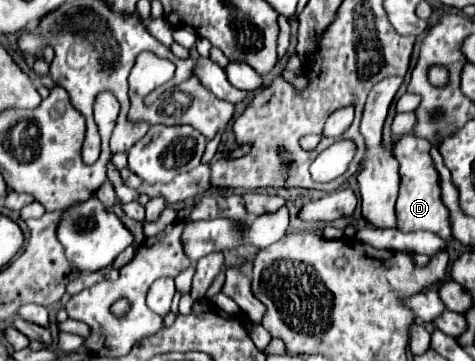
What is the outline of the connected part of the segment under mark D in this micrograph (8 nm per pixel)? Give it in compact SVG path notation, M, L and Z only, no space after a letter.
M403 136L391 148L393 156L401 164L401 190L397 198L397 220L401 232L417 232L429 230L439 234L443 240L453 240L451 224L449 224L449 210L441 202L441 188L439 188L439 172L431 158L431 144L417 136Z

